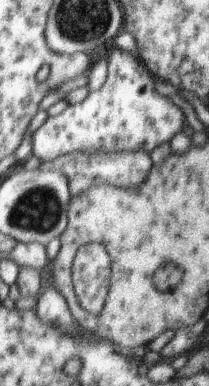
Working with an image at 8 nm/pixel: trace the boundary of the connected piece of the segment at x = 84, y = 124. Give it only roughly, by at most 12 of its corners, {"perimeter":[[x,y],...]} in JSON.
{"perimeter":[[130,51],[32,135],[44,165],[73,152],[152,152],[184,126]]}

